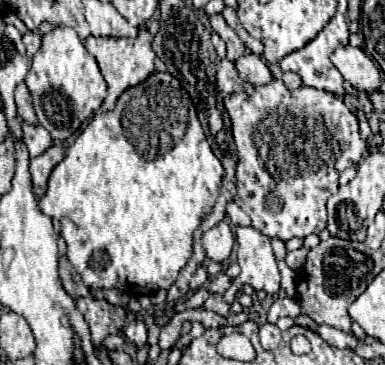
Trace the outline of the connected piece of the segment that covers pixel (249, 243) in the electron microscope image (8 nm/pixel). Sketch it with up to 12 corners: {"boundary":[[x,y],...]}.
{"boundary":[[237,226],[241,274],[223,294],[229,304],[243,284],[277,294],[279,270],[271,240]]}

